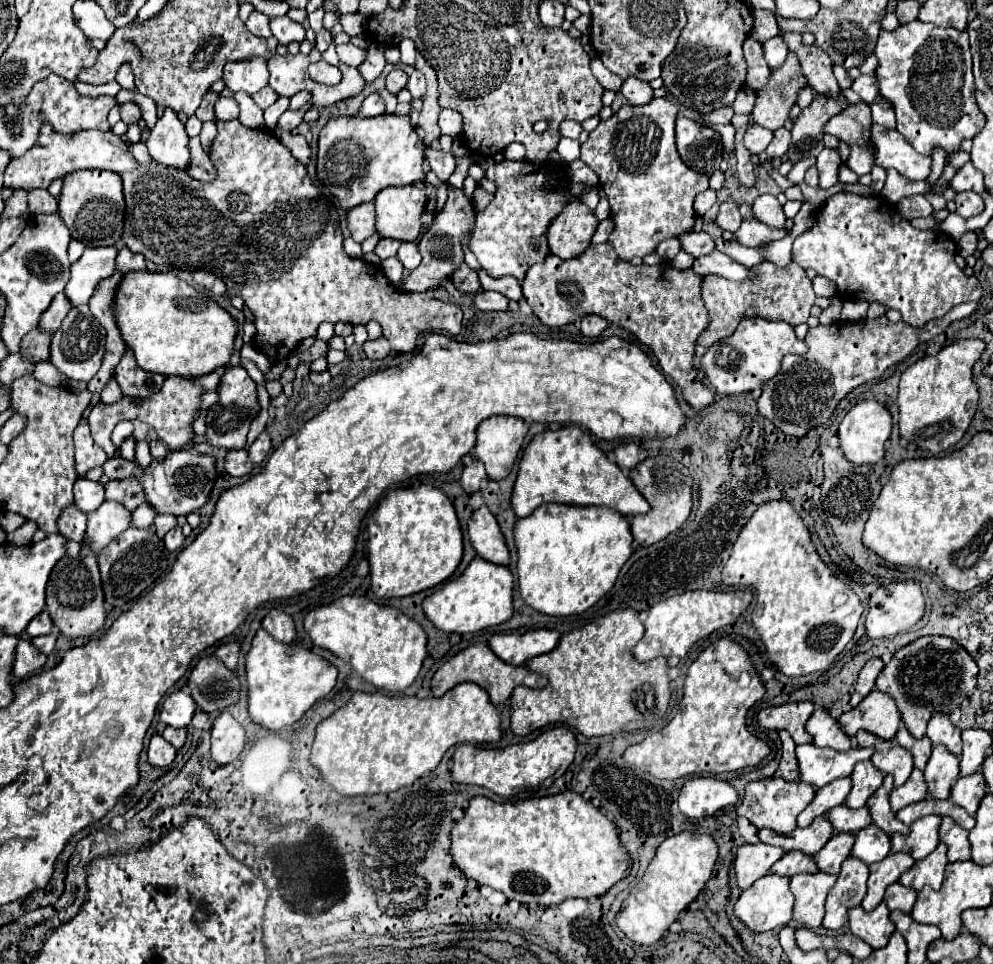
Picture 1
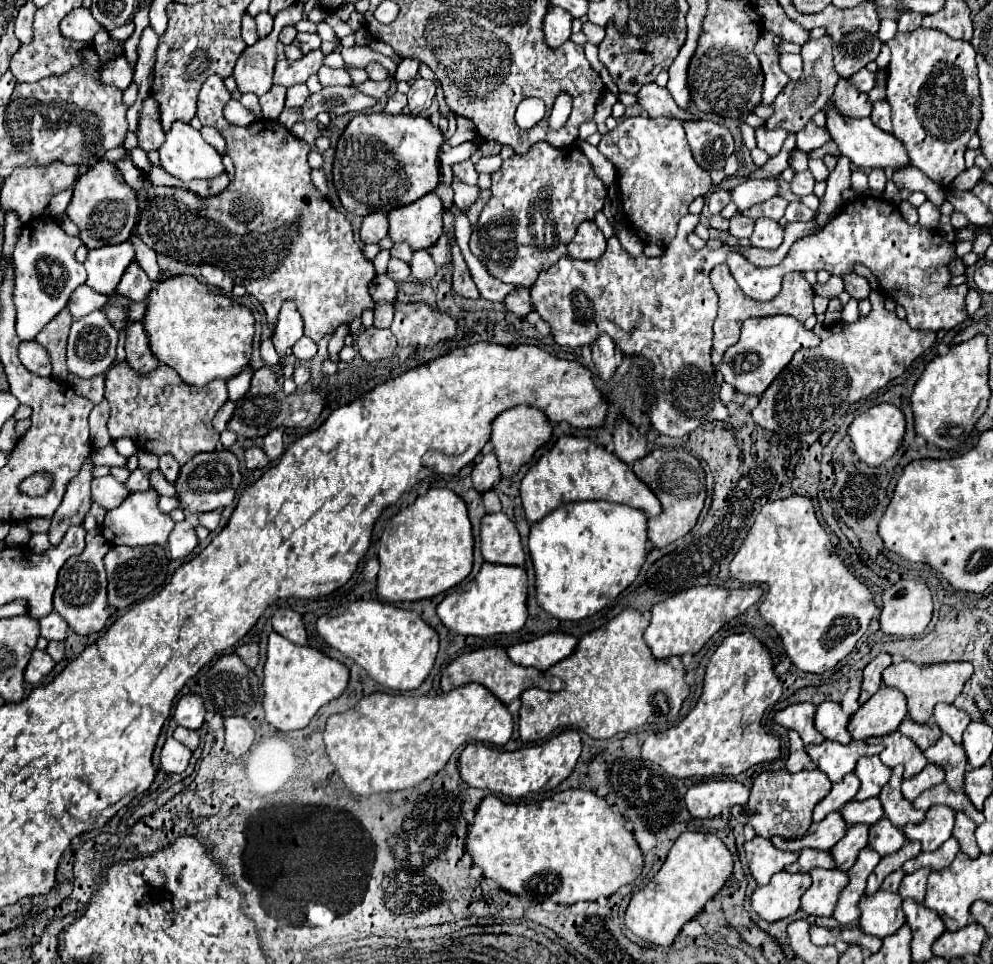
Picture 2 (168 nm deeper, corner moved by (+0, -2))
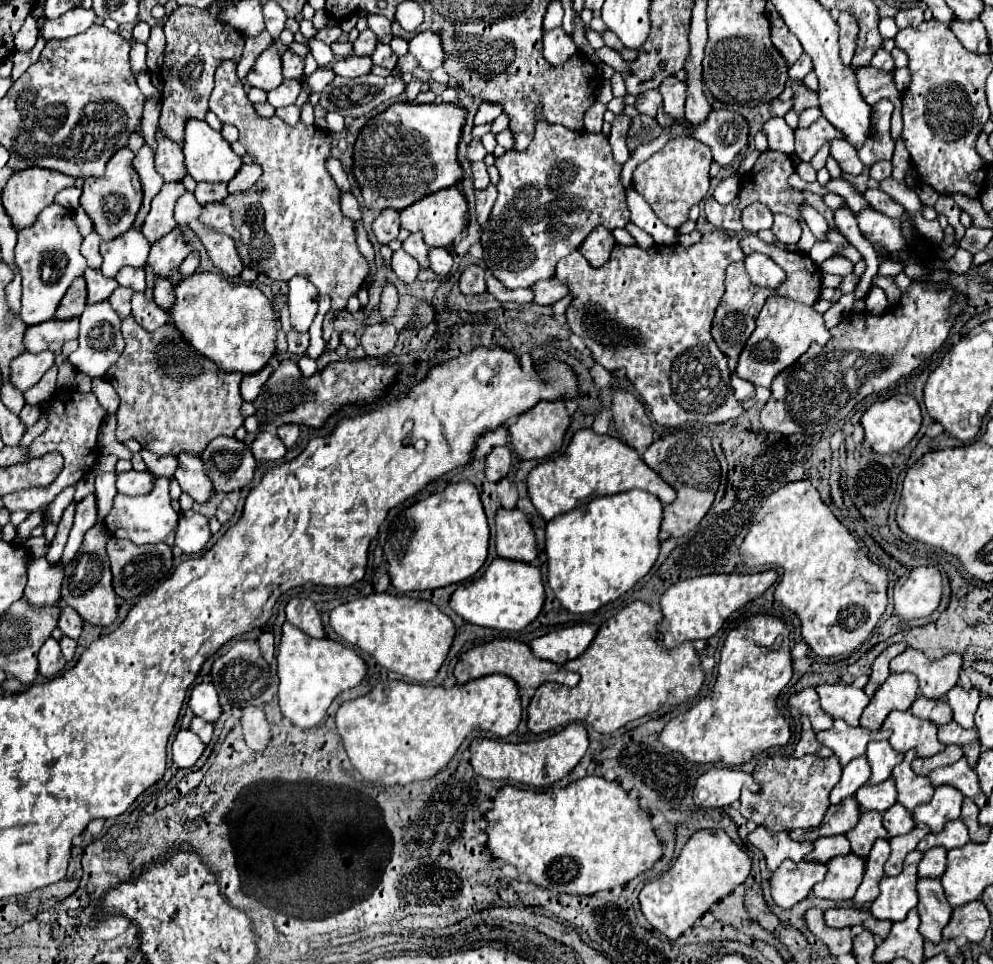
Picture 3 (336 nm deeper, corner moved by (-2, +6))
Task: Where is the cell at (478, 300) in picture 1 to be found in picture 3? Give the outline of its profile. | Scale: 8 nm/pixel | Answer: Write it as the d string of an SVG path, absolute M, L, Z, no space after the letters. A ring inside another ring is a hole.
M553 278L537 282L531 290L533 290L533 294L535 294L535 296L533 296L533 302L535 302L535 304L541 304L541 306L555 304L557 300L561 300L561 298L567 296L567 286L563 286L561 282L555 282Z

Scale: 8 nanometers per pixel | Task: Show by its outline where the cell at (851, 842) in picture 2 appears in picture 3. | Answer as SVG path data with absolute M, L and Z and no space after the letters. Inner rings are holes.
M863 812L857 826L849 830L845 836L851 842L851 852L859 858L867 858L873 842L877 838L889 838L883 824L881 824L881 814L879 812Z

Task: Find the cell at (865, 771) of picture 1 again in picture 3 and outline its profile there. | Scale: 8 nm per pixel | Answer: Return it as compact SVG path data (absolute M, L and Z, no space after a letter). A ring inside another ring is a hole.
M887 740L869 742L867 760L871 766L869 784L881 784L891 776L891 770L903 760L903 754L895 752Z

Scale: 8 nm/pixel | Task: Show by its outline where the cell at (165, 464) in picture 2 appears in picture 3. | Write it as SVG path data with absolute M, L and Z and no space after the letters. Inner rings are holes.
M179 454L179 466L175 478L183 492L187 492L197 502L207 502L215 490L211 490L211 480L203 474L203 462L195 454Z

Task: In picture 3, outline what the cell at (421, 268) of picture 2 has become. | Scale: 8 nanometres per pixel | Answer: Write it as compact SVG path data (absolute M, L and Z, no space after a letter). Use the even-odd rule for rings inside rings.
M431 248L429 250L429 262L431 262L431 270L439 276L439 278L445 278L451 268L453 268L453 258L449 254L447 248Z

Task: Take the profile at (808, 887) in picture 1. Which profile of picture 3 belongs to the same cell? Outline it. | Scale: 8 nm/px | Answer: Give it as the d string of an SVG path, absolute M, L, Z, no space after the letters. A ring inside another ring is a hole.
M855 854L831 858L827 862L825 880L813 886L813 894L817 898L829 900L851 900L861 878L863 878L865 860L855 858Z

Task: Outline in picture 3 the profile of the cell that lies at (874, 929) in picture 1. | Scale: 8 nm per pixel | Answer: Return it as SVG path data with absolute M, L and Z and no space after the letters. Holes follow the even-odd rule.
M913 850L907 854L905 862L903 862L903 870L901 874L893 876L893 878L881 878L879 882L879 890L881 894L875 898L875 902L871 904L871 914L877 920L891 920L891 922L899 922L907 916L907 912L911 908L917 906L917 892L915 892L915 884L917 884L917 864L923 858L923 854L919 850Z

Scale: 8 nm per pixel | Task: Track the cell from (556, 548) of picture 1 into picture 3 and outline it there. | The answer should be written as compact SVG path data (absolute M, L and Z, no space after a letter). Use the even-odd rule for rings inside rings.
M629 490L613 496L593 498L587 506L573 508L545 524L545 554L547 554L547 582L561 602L573 614L595 612L607 602L617 600L641 580L657 560L659 554L659 526L663 504L643 490Z

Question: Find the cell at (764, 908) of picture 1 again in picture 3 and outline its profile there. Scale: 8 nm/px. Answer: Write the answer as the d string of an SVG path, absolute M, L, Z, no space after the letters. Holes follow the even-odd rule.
M783 860L781 866L771 876L771 896L773 896L773 902L777 906L781 906L781 908L791 908L793 904L797 904L803 898L807 898L811 888L817 882L821 882L823 878L825 878L825 864L815 864L815 862L807 862L807 860L801 860L801 864L797 864L793 860Z

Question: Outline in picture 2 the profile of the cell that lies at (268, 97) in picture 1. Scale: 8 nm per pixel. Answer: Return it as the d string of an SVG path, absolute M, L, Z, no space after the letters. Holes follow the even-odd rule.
M273 86L267 94L263 94L259 98L261 108L263 108L263 118L269 118L269 120L277 120L279 118L281 110L285 108L285 94L287 94L287 88Z

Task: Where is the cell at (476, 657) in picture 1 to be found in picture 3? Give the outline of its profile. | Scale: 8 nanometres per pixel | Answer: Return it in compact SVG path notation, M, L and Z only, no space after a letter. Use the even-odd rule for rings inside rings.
M491 640L479 646L473 646L471 650L467 650L465 654L459 656L455 670L453 670L455 678L459 684L465 684L469 680L487 676L487 674L505 674L511 680L517 682L519 688L537 688L545 682L557 682L557 684L565 684L565 686L575 686L579 682L579 674L565 670L561 664L551 664L547 660L539 660L531 654L529 646L517 640Z

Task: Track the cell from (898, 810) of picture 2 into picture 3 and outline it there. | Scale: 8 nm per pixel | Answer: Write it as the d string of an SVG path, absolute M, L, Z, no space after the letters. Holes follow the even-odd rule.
M907 752L903 762L893 768L893 780L897 786L897 802L903 804L907 810L913 810L919 804L927 804L933 794L933 786L927 782L927 778L913 774L911 760L915 758L915 752Z

